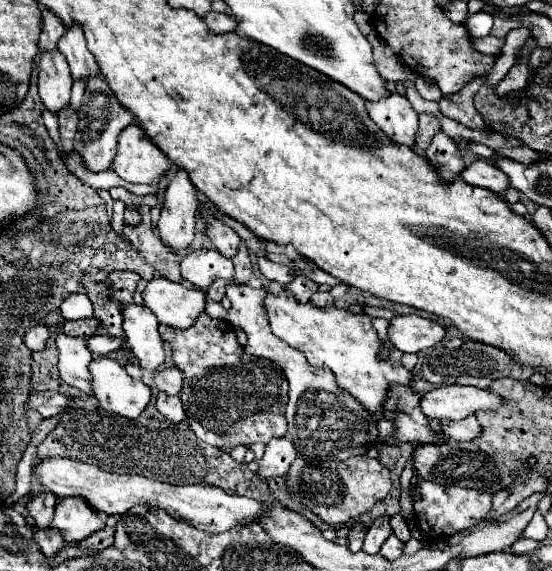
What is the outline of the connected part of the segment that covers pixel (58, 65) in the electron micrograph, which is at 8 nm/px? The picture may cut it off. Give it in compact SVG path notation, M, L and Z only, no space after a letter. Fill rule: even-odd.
M59 51L41 53L39 61L39 95L51 113L59 113L69 105L73 79L69 77L69 67Z

